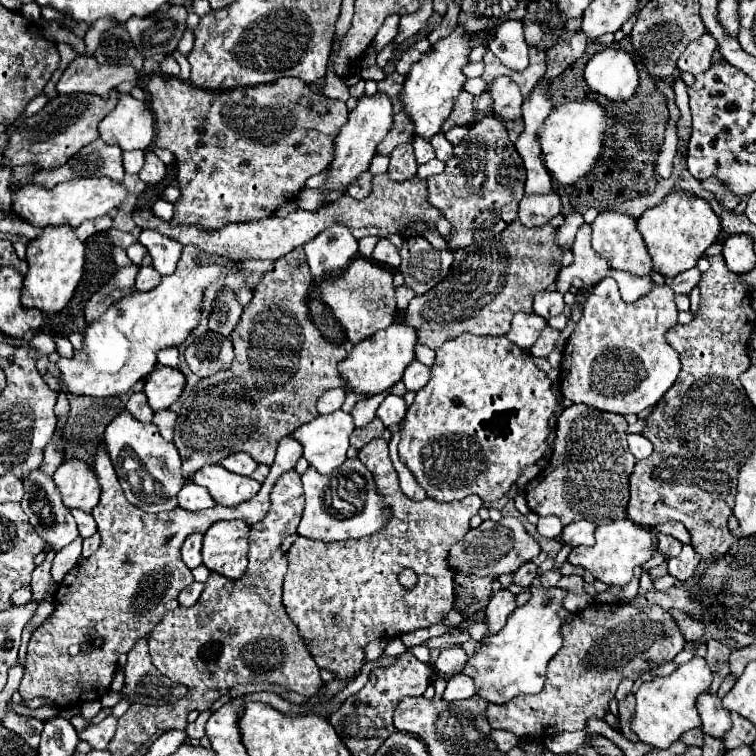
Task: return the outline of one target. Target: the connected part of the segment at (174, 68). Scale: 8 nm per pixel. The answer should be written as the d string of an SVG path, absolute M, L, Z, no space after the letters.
M167 55L163 59L163 63L161 63L161 73L171 75L171 77L179 77L179 63L177 63L177 59L171 57L171 55Z

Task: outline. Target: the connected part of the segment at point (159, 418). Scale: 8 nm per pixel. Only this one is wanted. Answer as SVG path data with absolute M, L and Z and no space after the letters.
M171 409L157 411L155 417L153 417L153 423L159 427L161 437L165 437L167 441L173 441L173 429L175 429L175 423L177 423L177 415Z

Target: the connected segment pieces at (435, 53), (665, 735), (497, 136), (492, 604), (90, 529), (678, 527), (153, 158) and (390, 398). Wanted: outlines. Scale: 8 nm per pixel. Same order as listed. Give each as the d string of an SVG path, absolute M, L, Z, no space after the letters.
M457 25L457 29L449 37L439 39L427 53L423 53L417 63L413 63L399 97L403 101L403 109L409 111L411 119L415 121L415 135L431 139L435 133L441 131L443 123L451 115L455 99L463 91L463 83L467 81L463 67L469 63L469 41L471 37L465 27Z
M693 657L685 665L679 665L671 675L655 677L653 681L643 683L641 689L635 693L637 707L631 723L633 731L639 735L643 743L649 743L655 749L667 749L685 731L693 727L701 727L701 719L697 715L695 703L697 703L697 695L707 691L711 681L713 681L713 671L709 669L705 657Z
M497 115L475 121L467 137L455 145L455 155L445 163L445 171L429 177L427 187L429 203L441 209L453 225L449 239L453 251L501 233L517 219L519 201L525 191L525 167L509 139L505 123Z
M501 589L499 593L493 595L493 599L489 601L487 609L485 609L485 625L487 625L487 635L483 637L481 643L485 643L491 635L499 633L505 623L507 623L507 617L511 615L511 611L515 609L515 595L509 591L509 589Z
M71 511L71 513L73 513L73 517L75 517L77 525L79 525L79 535L83 539L87 539L87 537L97 533L97 523L95 523L95 519L91 515L85 515L83 511Z
M677 521L663 523L661 527L657 527L657 531L661 531L661 533L667 533L667 535L673 535L673 537L675 537L675 539L679 539L681 543L689 543L689 541L691 541L691 535L689 535L689 531L683 527L683 523L677 523Z
M147 149L145 151L145 165L139 171L139 177L147 183L147 185L155 185L165 177L165 163L155 155L155 151Z
M391 393L383 399L383 403L377 409L377 417L385 423L385 427L389 427L393 423L401 423L405 413L407 413L405 399L401 395L391 395Z

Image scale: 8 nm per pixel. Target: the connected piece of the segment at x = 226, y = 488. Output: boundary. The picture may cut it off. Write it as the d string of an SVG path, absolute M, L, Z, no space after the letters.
M205 465L193 475L193 481L207 487L219 505L239 505L241 501L253 499L261 489L261 483L253 477L229 473L221 465Z

